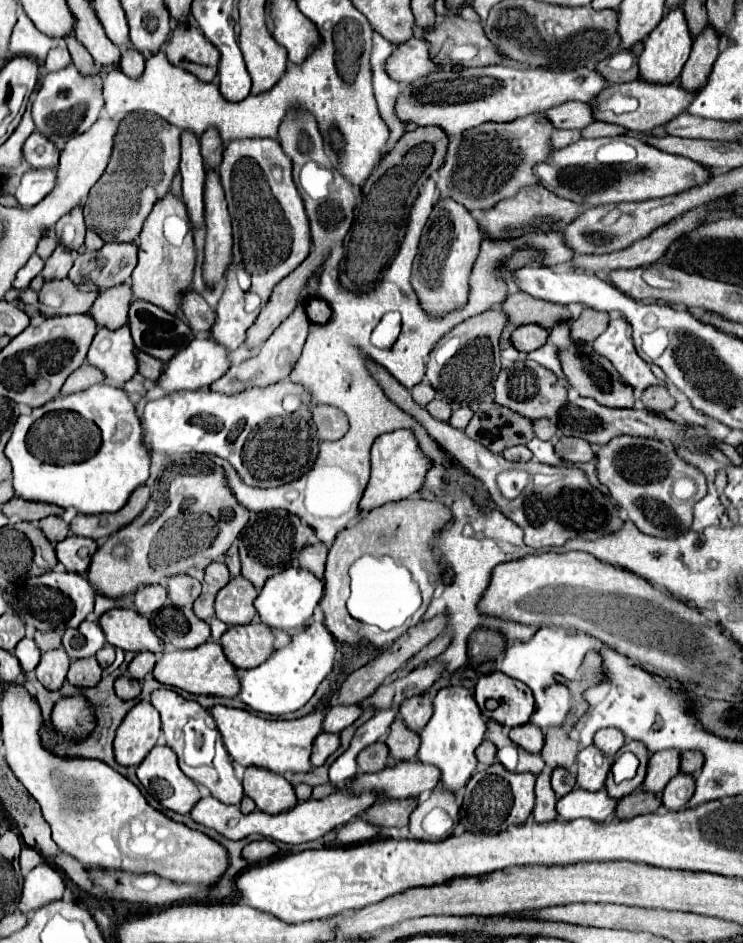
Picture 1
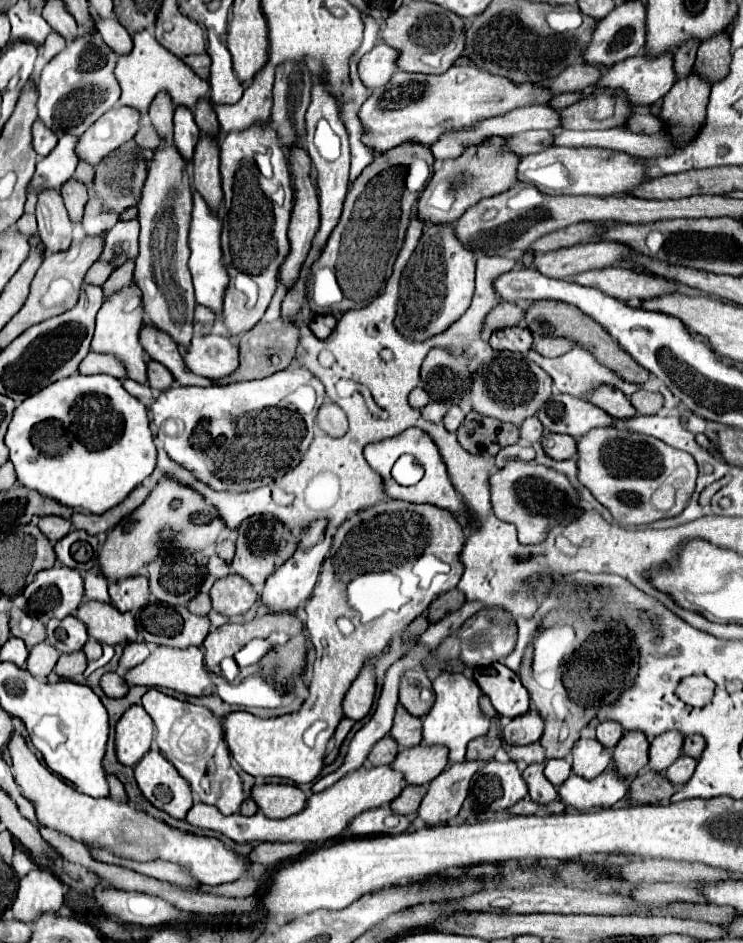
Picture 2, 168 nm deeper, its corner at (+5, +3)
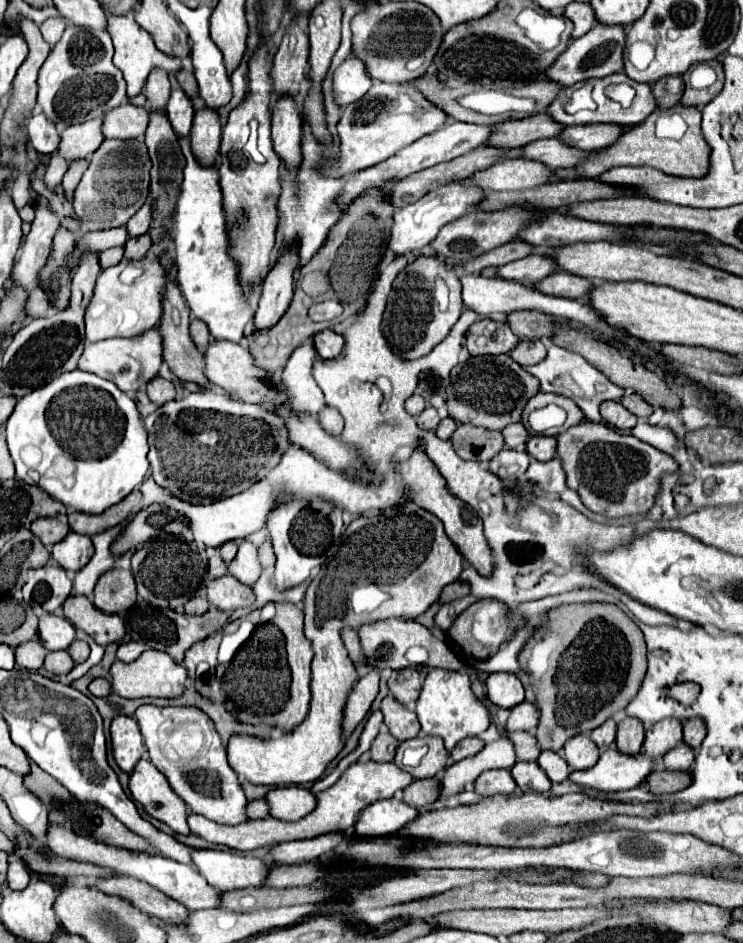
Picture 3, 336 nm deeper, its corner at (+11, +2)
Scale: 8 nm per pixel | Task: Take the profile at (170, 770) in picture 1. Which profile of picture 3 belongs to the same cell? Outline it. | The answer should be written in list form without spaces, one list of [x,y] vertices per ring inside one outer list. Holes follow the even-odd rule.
[[[147,758],[137,762],[129,778],[129,792],[151,818],[165,822],[177,834],[191,834],[185,802],[177,798],[171,786],[167,786],[165,776]]]

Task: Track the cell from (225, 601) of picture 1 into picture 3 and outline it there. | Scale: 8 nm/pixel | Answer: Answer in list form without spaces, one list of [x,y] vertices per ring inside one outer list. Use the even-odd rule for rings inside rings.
[[[231,574],[207,582],[207,598],[219,610],[237,610],[251,606],[255,602],[255,594],[249,586],[241,584]]]

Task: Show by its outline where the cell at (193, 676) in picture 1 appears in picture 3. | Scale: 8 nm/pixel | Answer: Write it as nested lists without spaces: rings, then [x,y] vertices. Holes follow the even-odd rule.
[[[145,650],[135,662],[125,664],[115,660],[111,666],[111,692],[121,698],[175,698],[183,692],[187,670],[175,664],[169,654],[159,650]]]

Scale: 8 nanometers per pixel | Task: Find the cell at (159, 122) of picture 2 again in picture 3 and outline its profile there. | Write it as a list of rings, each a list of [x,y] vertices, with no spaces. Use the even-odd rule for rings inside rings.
[[[153,68],[153,74],[149,74],[145,84],[145,98],[147,98],[145,108],[149,108],[149,112],[165,110],[169,92],[171,92],[169,74],[163,68]]]

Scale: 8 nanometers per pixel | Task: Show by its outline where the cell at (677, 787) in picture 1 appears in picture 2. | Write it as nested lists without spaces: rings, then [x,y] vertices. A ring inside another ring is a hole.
[[[681,755],[667,771],[665,771],[665,777],[667,781],[671,781],[675,787],[681,787],[683,783],[687,783],[695,771],[695,765],[697,761],[687,757],[687,755]]]

